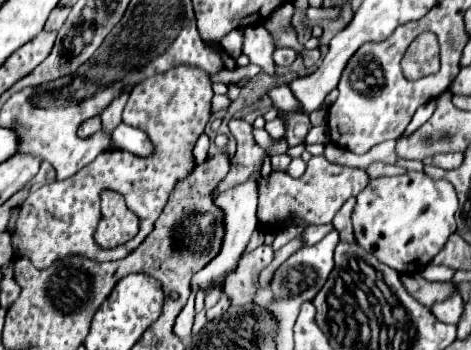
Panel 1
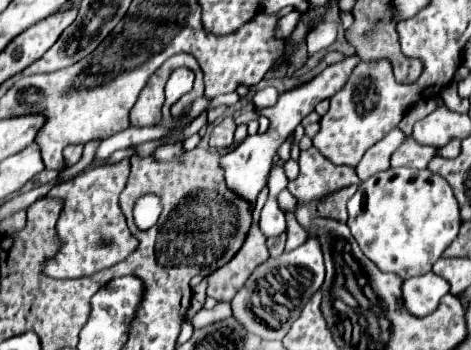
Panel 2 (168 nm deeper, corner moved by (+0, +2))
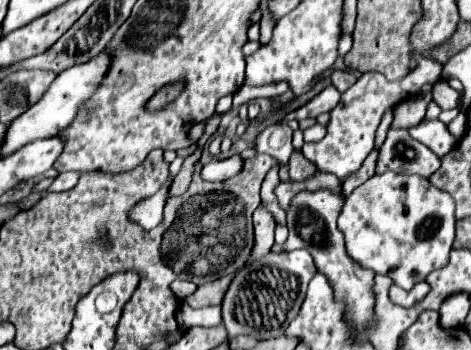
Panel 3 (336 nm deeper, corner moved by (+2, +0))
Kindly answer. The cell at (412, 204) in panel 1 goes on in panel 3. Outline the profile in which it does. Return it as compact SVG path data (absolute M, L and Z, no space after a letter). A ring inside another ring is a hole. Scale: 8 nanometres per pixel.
M374 174L350 196L338 218L348 254L376 274L390 276L394 284L410 290L432 270L442 268L454 242L454 200L418 174Z

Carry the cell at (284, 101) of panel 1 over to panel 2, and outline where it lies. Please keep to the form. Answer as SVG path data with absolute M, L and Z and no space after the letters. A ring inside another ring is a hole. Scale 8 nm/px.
M270 86L258 90L258 92L252 96L254 106L260 106L260 108L272 106L272 104L276 104L276 100L278 100L278 92L276 92L276 88L270 88Z

